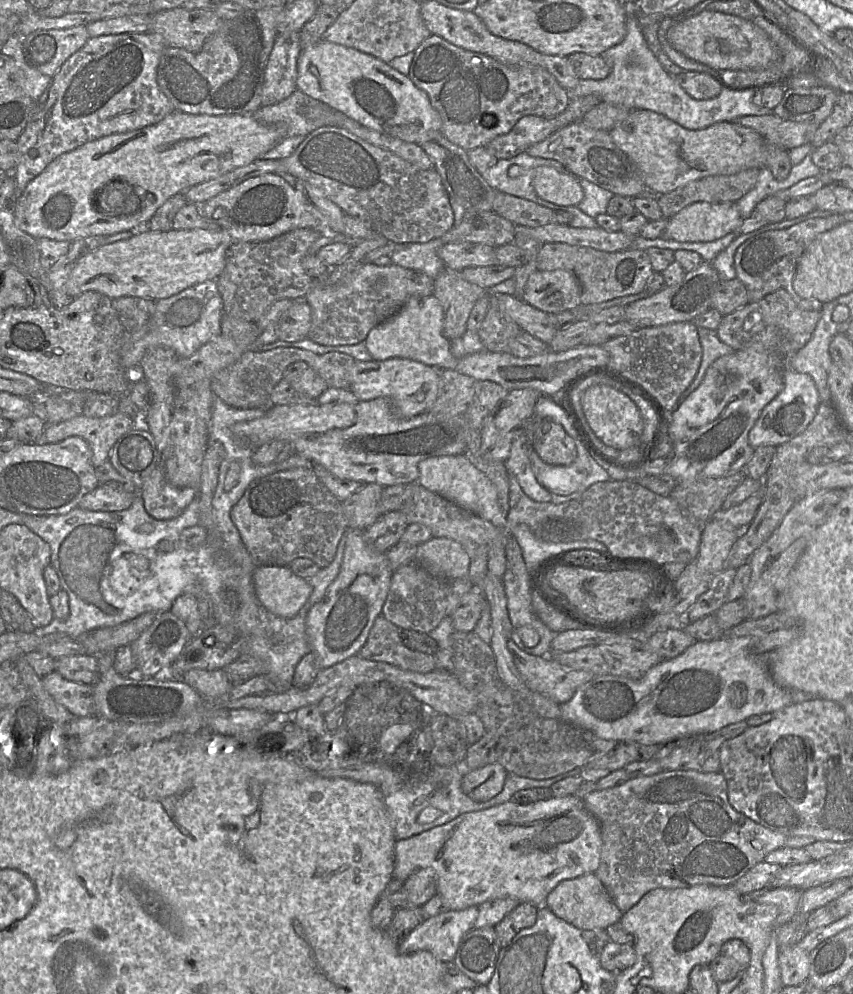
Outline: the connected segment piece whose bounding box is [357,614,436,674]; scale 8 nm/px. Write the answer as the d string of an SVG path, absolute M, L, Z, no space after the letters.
M380 614L376 618L369 632L366 643L357 655L365 660L383 662L402 670L422 674L436 670L436 663L433 655L414 651L406 647L402 641L400 632L401 629L399 627L388 621L382 614Z

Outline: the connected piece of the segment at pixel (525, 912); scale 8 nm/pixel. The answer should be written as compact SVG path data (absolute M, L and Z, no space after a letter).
M521 902L494 926L500 948L507 946L512 938L522 929L531 927L536 922L538 907Z

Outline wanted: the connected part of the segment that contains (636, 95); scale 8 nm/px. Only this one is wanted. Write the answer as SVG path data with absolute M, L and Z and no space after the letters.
M631 11L627 14L624 39L600 56L610 67L610 74L601 80L580 80L576 87L566 90L569 100L596 95L602 102L629 110L642 109L662 114L688 130L702 130L718 122L737 123L737 119L742 116L773 114L773 110L751 102L755 91L759 89L735 90L723 86L718 96L708 100L696 100L689 96L651 52L643 37L642 27Z

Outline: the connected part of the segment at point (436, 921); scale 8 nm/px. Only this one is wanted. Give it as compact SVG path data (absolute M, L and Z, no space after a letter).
M478 905L462 910L448 910L423 922L398 945L400 954L429 951L437 959L451 965L462 937L474 928Z

